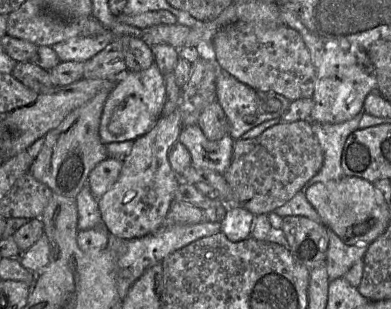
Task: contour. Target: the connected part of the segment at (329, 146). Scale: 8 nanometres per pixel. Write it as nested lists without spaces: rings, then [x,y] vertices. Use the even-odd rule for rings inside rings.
[[[358,113],[355,117],[353,117],[350,120],[344,121],[342,123],[321,123],[321,122],[313,122],[311,121],[311,126],[314,134],[316,135],[321,148],[323,150],[324,154],[324,160],[323,165],[319,172],[314,175],[303,187],[310,187],[311,185],[319,182],[327,182],[330,180],[339,180],[346,176],[343,172],[343,169],[341,167],[341,155],[343,146],[345,144],[345,141],[347,137],[354,132],[355,130],[359,129],[359,122],[361,119],[361,116],[364,114]]]

